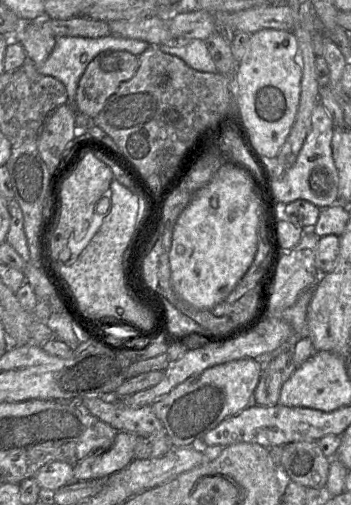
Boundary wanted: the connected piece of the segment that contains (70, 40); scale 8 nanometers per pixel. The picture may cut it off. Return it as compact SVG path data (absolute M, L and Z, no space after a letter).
M109 35L99 38L84 37L57 37L55 46L43 64L35 64L38 73L54 77L59 80L66 88L68 101L66 104L74 106L76 90L79 80L86 67L98 54L107 50L127 51L135 56L141 55L150 45L142 40L128 39L117 35Z

